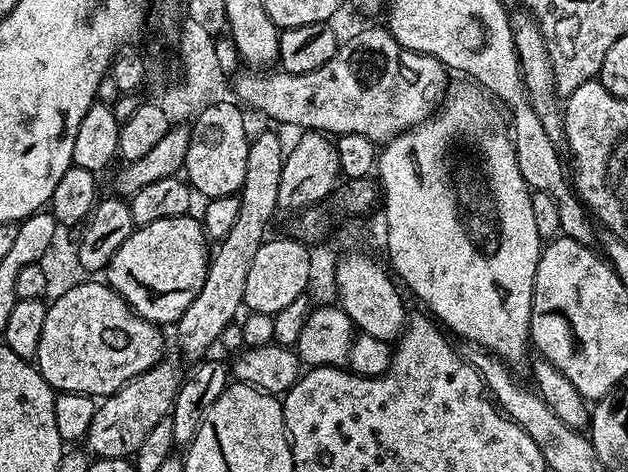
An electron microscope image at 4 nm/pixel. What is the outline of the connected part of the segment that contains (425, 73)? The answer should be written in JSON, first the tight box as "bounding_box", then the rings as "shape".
{"bounding_box":[233,27,448,142],"shape":[[[389,27],[362,28],[355,36],[339,43],[336,54],[316,70],[308,74],[292,74],[281,70],[242,70],[233,77],[234,92],[247,109],[255,108],[282,124],[291,124],[297,130],[313,130],[335,137],[344,134],[364,134],[375,142],[392,140],[425,120],[435,111],[444,89],[447,87],[448,69],[445,64],[428,54],[420,54],[400,46]]]}

